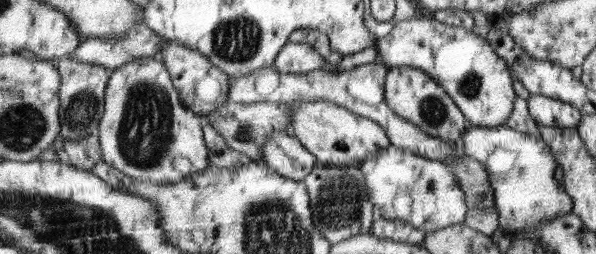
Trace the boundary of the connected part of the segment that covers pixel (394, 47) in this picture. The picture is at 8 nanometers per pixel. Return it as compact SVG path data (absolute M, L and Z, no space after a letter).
M427 18L399 21L389 36L377 42L389 67L412 66L426 71L458 103L470 126L487 128L507 125L517 98L514 75L496 47L481 34Z

